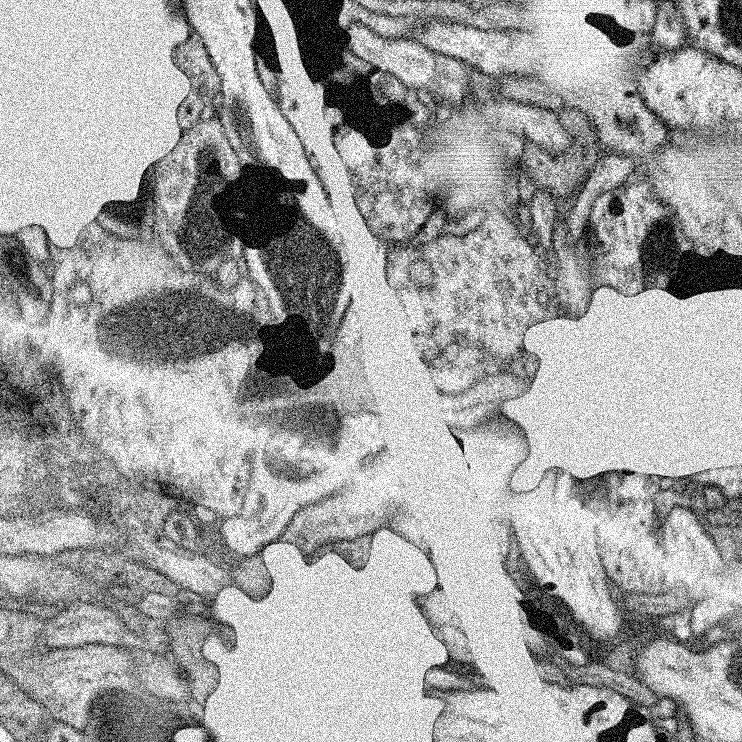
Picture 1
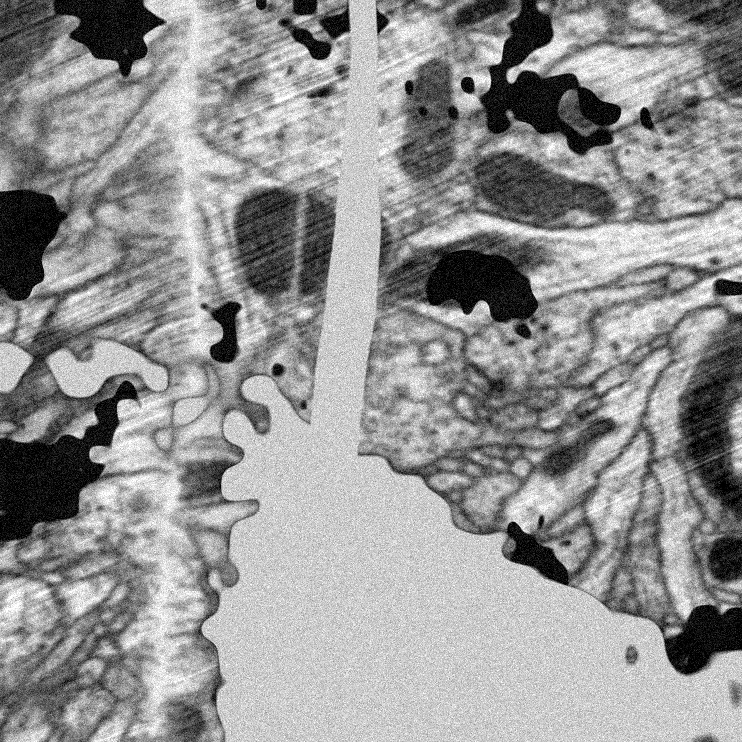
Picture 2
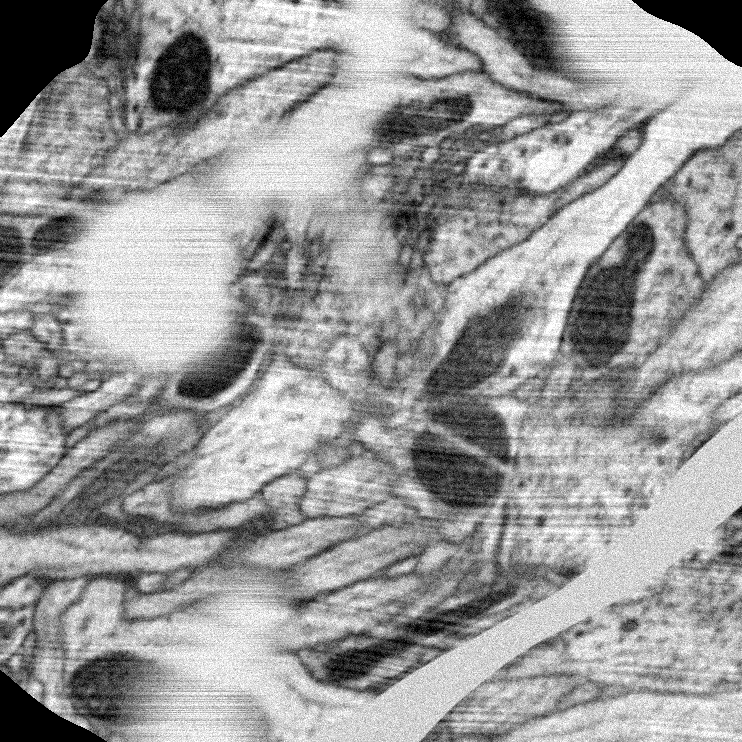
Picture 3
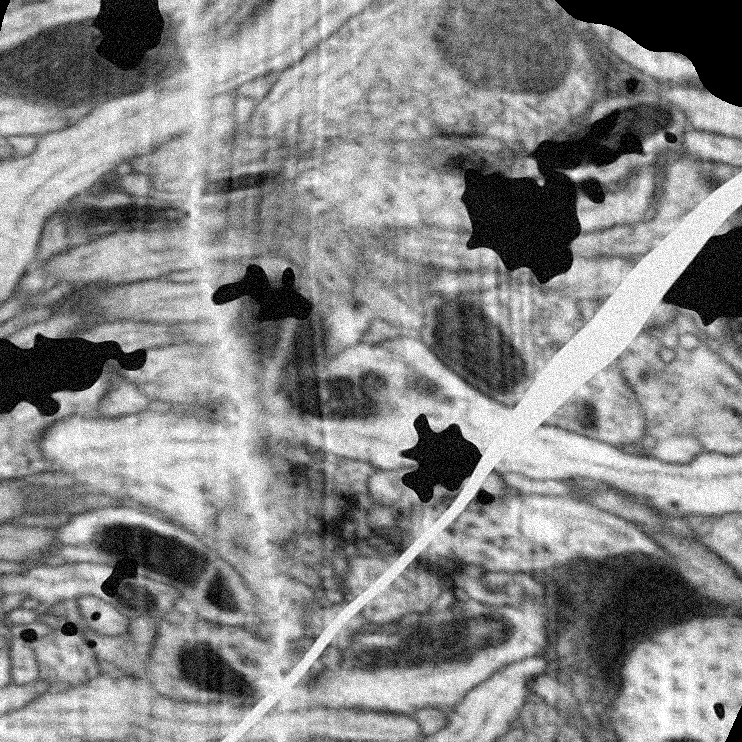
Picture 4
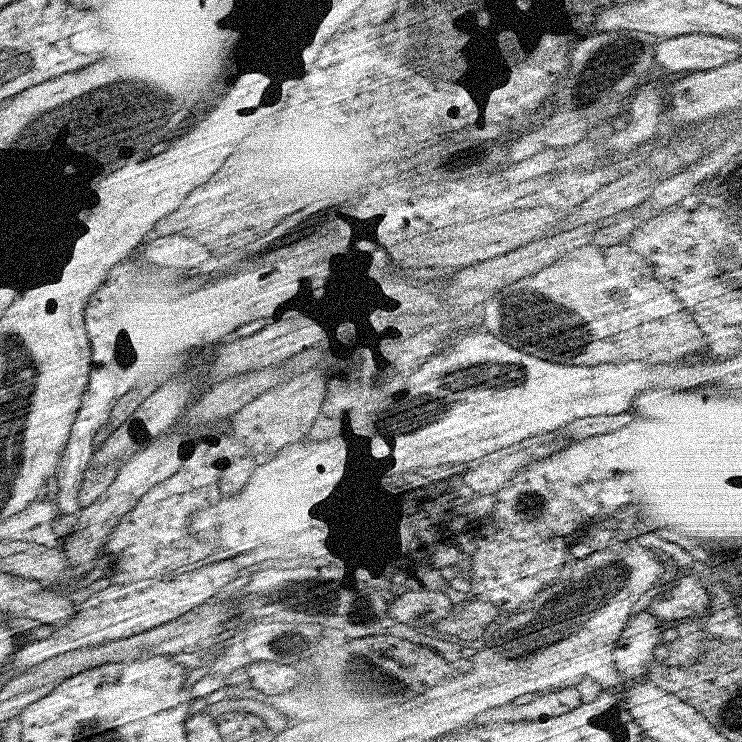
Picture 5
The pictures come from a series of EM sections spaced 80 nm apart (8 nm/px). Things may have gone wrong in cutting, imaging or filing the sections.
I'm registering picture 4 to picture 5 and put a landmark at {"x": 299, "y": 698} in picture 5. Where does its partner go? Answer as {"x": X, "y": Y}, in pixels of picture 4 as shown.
{"x": 130, "y": 651}

